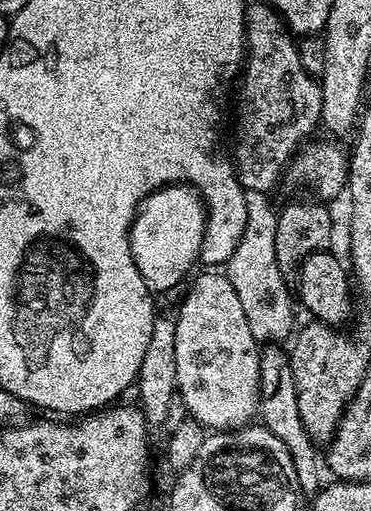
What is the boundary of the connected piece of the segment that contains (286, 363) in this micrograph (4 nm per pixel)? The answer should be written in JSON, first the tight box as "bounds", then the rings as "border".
{"bounds":[258,345,319,493],"border":[[[266,345],[260,351],[260,381],[258,382],[258,415],[260,416],[261,426],[267,427],[268,430],[276,436],[279,441],[284,441],[284,449],[288,449],[288,453],[294,462],[294,475],[298,479],[299,488],[303,492],[310,491],[314,493],[319,490],[318,483],[318,457],[314,453],[316,445],[311,442],[306,430],[304,429],[304,421],[300,421],[300,407],[296,405],[296,385],[292,377],[292,365],[290,364],[290,356],[285,350],[281,351],[281,346]]]}

